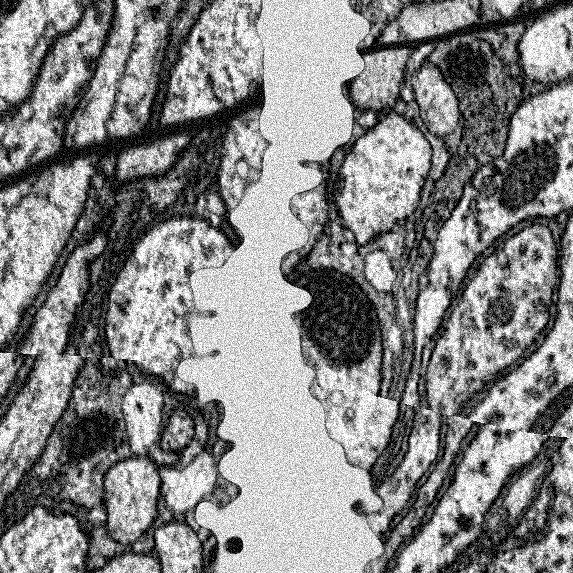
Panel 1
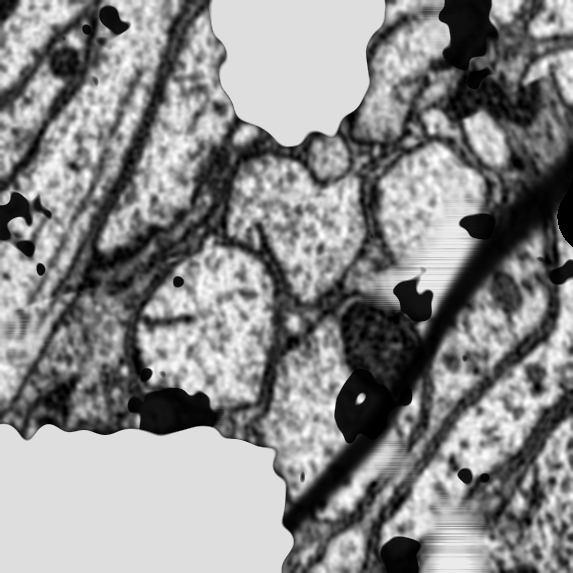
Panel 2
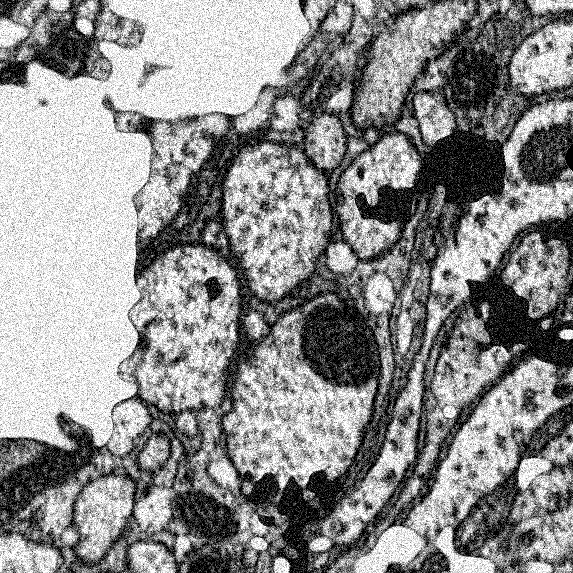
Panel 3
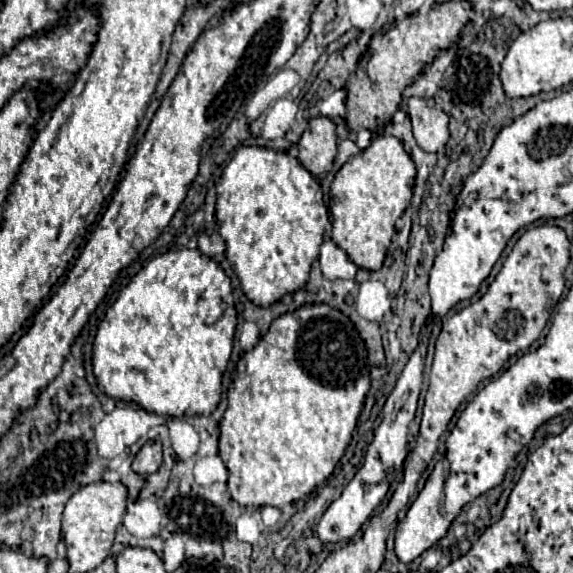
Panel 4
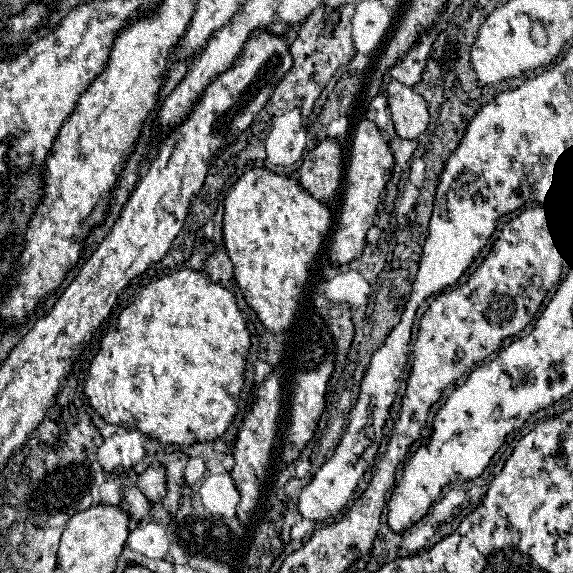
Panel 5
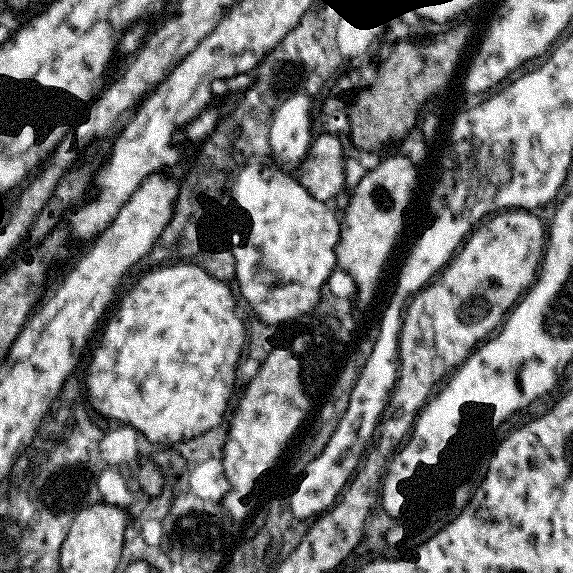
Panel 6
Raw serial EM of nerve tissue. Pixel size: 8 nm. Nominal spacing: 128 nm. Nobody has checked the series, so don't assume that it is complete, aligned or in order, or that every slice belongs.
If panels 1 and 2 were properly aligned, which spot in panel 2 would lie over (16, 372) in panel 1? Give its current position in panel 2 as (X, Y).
(29, 378)

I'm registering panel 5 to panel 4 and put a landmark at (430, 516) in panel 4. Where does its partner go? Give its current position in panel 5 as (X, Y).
(421, 499)

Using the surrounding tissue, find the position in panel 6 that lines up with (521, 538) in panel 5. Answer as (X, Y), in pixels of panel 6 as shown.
(517, 549)

